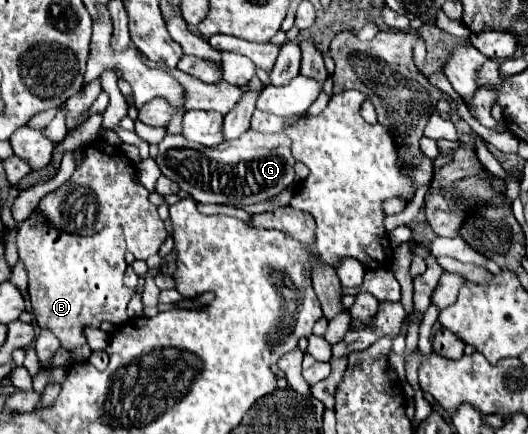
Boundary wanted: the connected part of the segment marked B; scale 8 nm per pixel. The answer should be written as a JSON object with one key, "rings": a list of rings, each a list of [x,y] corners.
{"rings":[[[34,210],[18,226],[16,246],[18,246],[20,262],[24,262],[24,268],[28,274],[28,294],[30,294],[36,322],[40,328],[52,330],[62,342],[62,348],[72,350],[82,346],[86,342],[86,336],[84,336],[86,326],[98,328],[104,320],[110,320],[116,326],[122,326],[128,320],[126,306],[132,298],[132,292],[124,286],[124,272],[128,264],[124,260],[126,244],[120,228],[108,226],[96,236],[72,236],[70,232],[60,232],[60,228],[52,228],[48,220],[44,220],[44,214],[40,210]]]}

